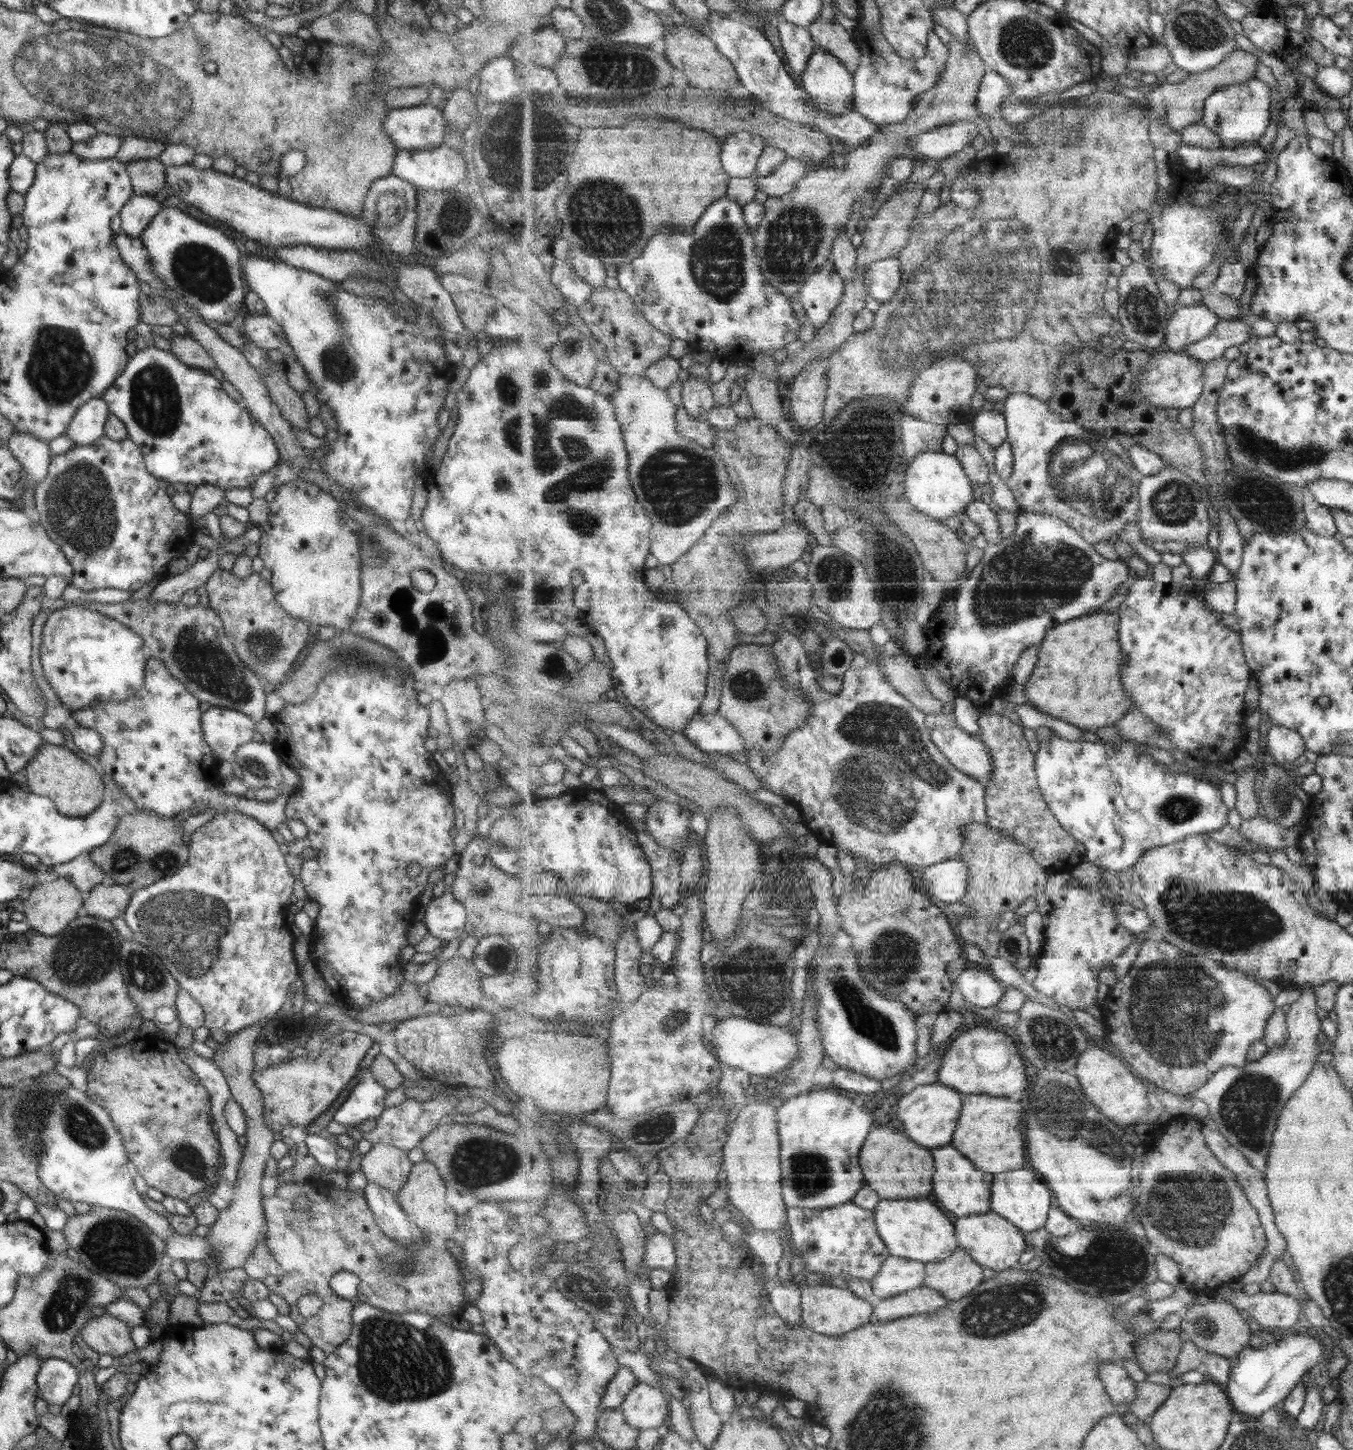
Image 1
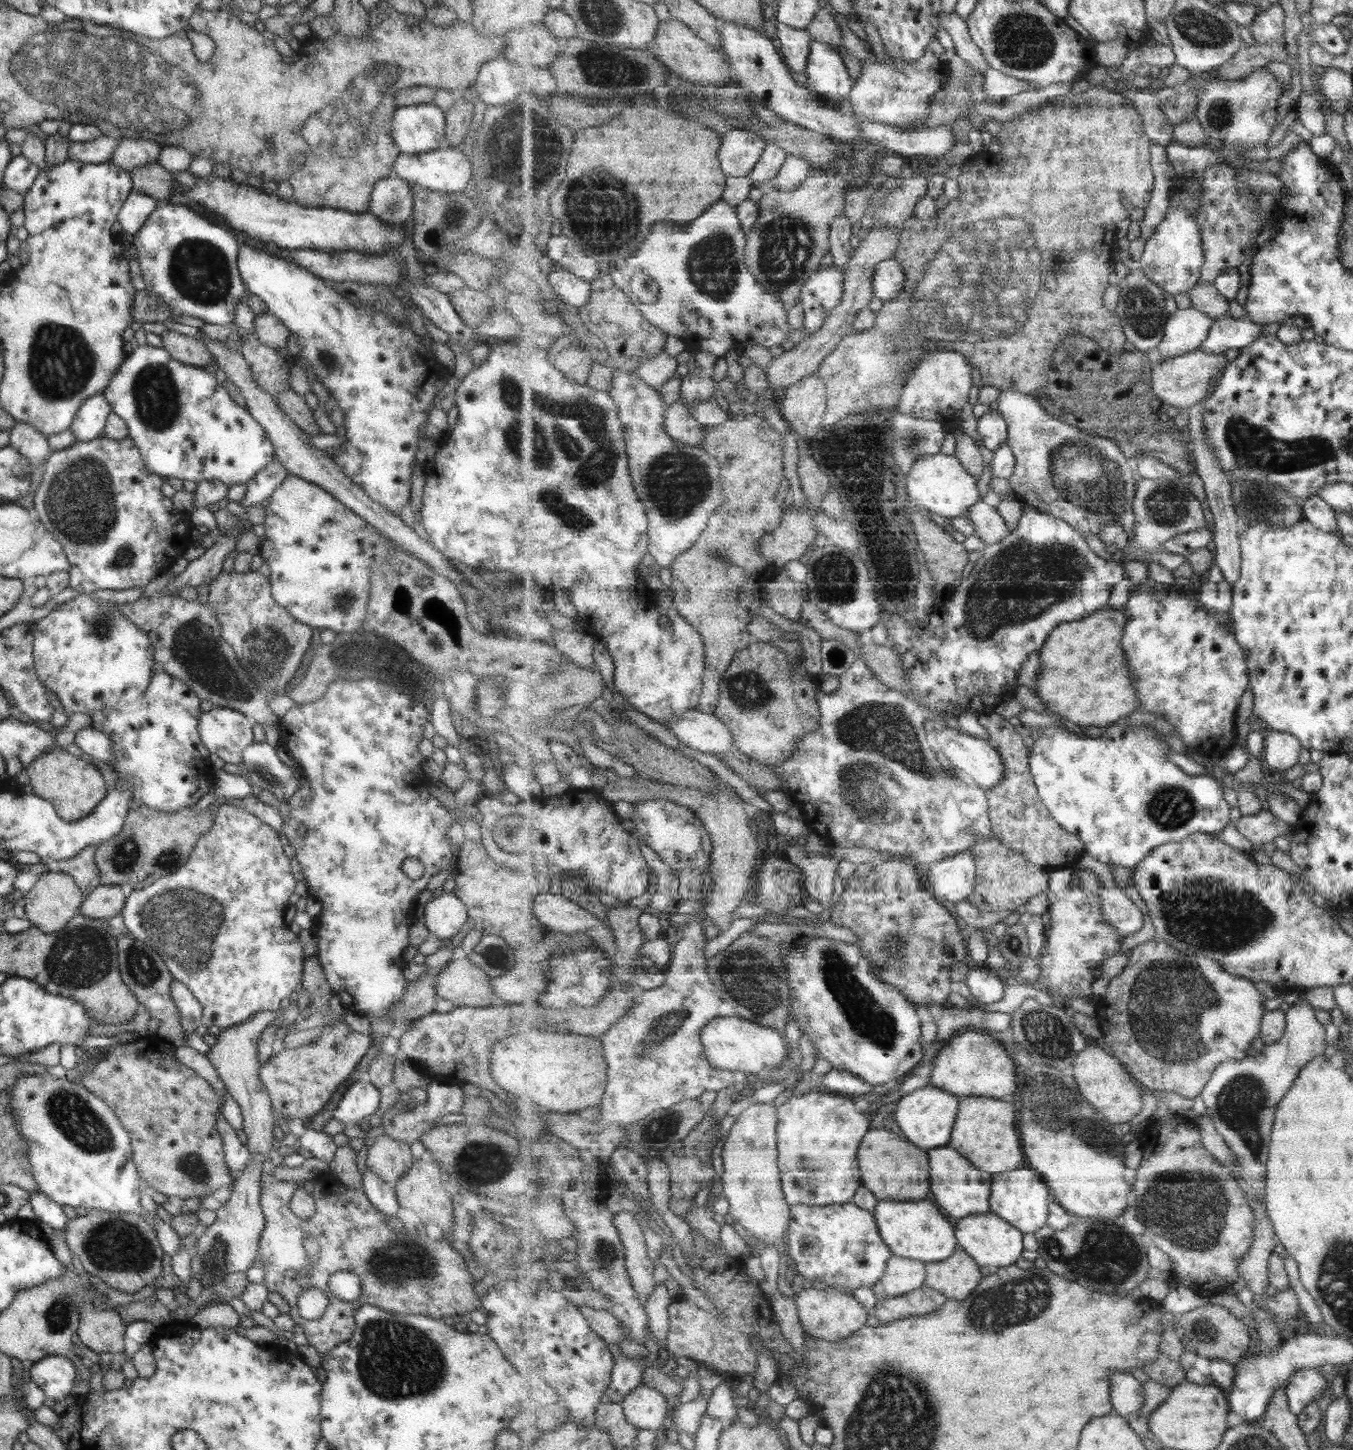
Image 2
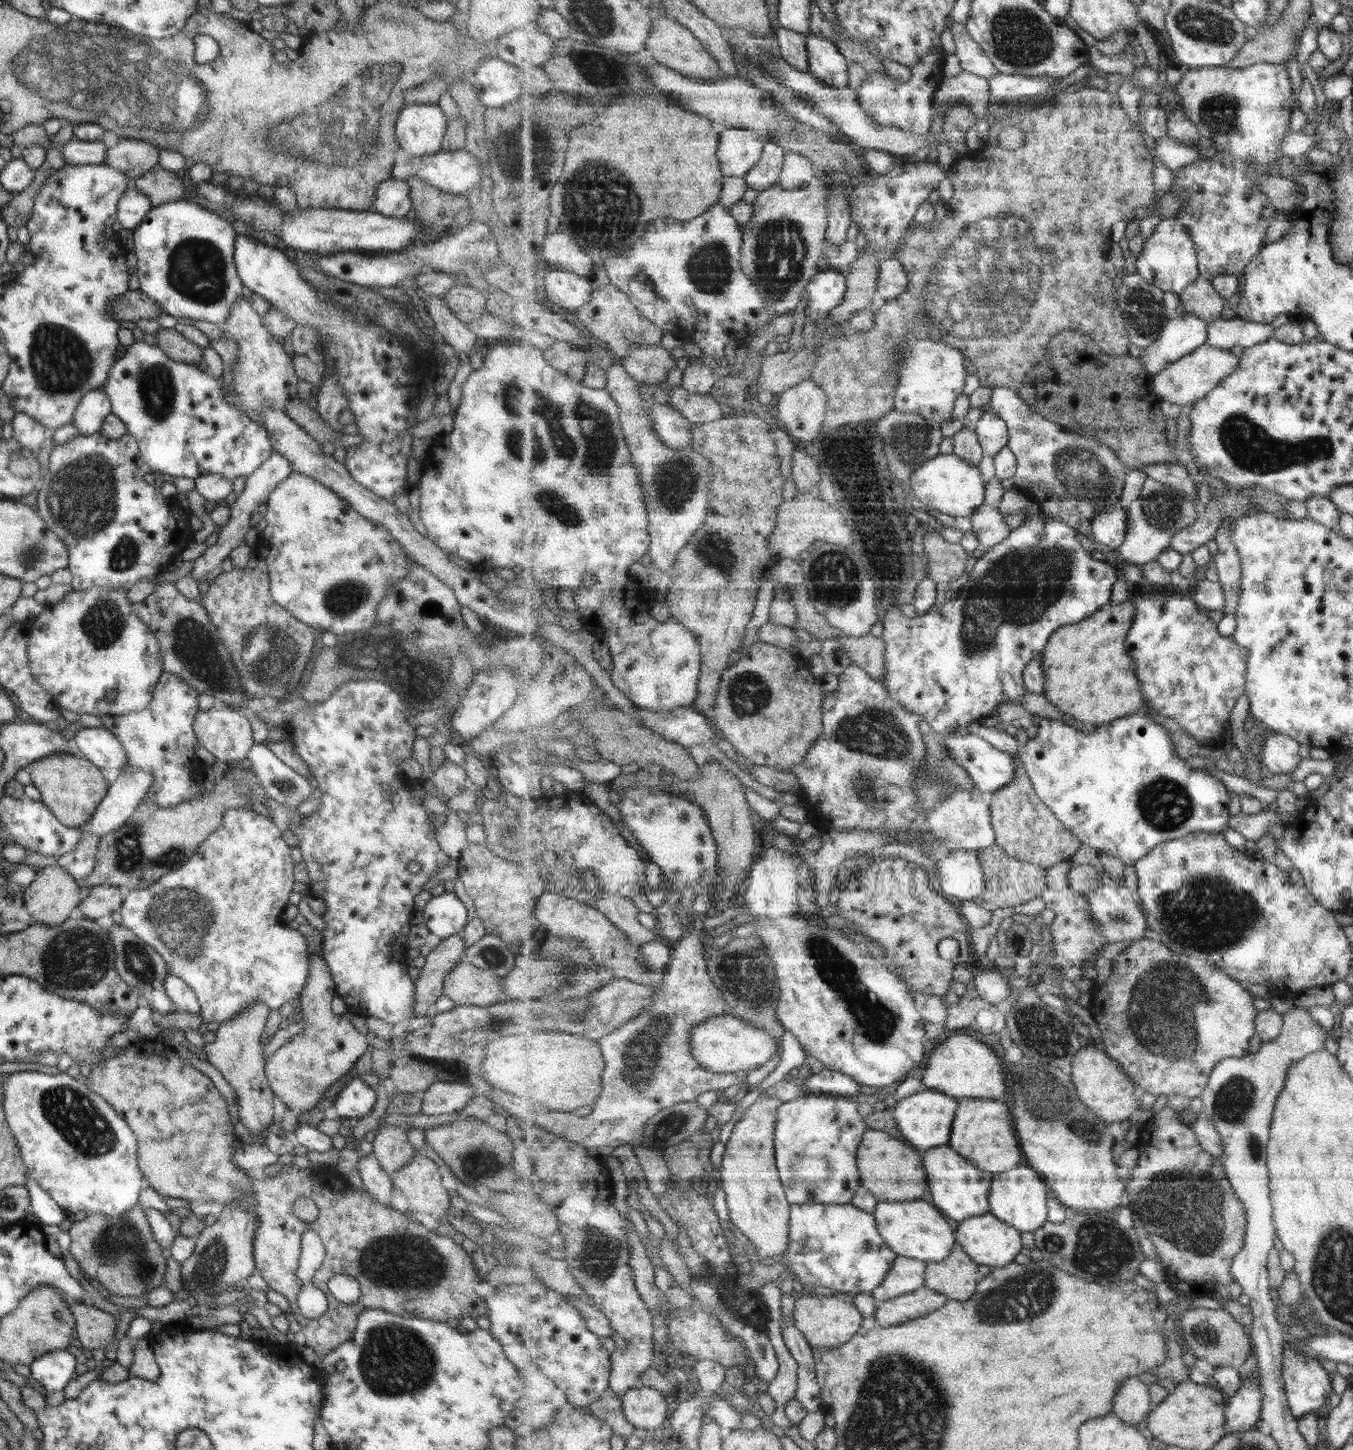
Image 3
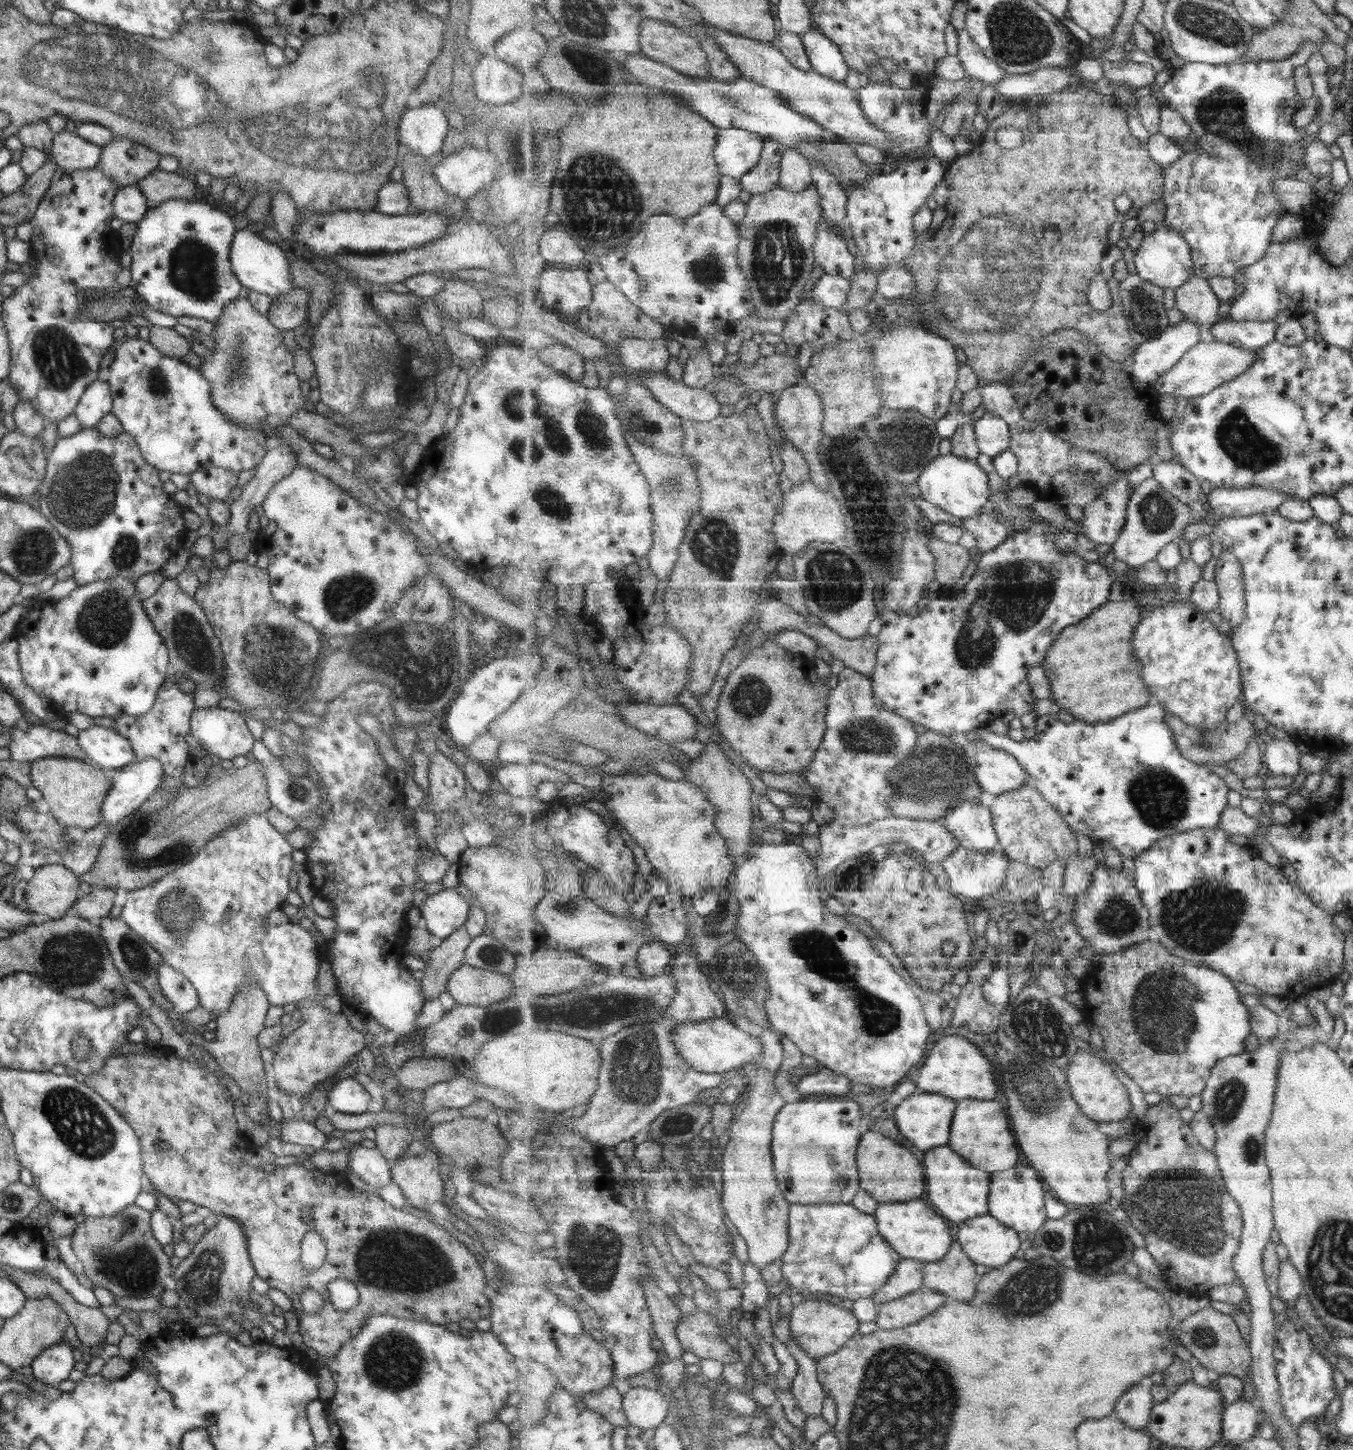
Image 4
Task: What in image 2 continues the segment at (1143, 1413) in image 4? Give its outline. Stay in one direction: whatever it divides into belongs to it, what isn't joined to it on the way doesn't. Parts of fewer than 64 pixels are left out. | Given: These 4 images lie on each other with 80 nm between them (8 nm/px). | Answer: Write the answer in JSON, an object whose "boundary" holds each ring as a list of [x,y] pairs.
{"boundary":[[[1113,1373],[1112,1403],[1116,1414],[1125,1416],[1140,1415],[1144,1405],[1144,1388],[1142,1383],[1130,1373]]]}

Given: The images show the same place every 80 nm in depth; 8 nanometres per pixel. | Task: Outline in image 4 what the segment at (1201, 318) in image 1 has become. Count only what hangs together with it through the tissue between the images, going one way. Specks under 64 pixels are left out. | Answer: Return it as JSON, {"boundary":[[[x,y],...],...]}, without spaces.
{"boundary":[[[1184,318],[1177,325],[1168,326],[1157,339],[1137,346],[1130,373],[1136,384],[1155,383],[1167,374],[1201,339],[1201,325]]]}

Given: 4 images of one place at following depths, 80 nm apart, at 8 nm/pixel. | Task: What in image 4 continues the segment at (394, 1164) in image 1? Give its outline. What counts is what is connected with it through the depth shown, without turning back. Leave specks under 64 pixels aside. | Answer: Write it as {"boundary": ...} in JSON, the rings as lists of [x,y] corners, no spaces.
{"boundary":[[[383,1124],[378,1125],[375,1131],[375,1148],[381,1152],[381,1156],[387,1160],[388,1166],[393,1166],[401,1156],[407,1154],[407,1148],[412,1137],[410,1129],[405,1129],[401,1125]]]}

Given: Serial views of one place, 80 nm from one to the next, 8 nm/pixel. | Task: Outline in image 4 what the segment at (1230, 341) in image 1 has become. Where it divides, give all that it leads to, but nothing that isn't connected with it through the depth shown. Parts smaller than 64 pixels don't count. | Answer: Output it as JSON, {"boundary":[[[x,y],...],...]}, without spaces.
{"boundary":[[[1222,320],[1213,324],[1210,329],[1213,340],[1227,344],[1237,344],[1247,349],[1257,350],[1276,340],[1278,324],[1274,321]]]}

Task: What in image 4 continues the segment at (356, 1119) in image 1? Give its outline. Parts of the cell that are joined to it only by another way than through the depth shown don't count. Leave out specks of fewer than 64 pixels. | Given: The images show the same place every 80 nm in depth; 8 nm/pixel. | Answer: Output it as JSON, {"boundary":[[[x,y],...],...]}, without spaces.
{"boundary":[[[352,1077],[337,1080],[327,1090],[327,1103],[335,1113],[339,1112],[339,1114],[365,1113],[370,1097],[371,1094]]]}

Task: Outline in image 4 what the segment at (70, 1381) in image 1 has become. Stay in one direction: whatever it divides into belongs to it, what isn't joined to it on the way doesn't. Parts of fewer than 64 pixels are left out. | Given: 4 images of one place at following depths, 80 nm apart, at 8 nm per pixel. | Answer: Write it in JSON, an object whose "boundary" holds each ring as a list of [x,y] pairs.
{"boundary":[[[61,1340],[57,1344],[45,1347],[30,1362],[33,1379],[57,1388],[61,1380],[68,1378],[74,1362],[71,1347]]]}

